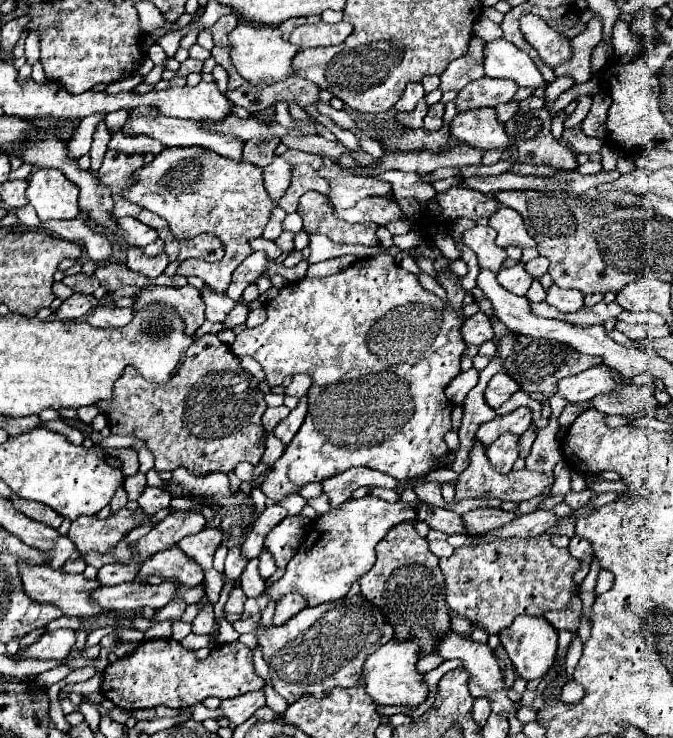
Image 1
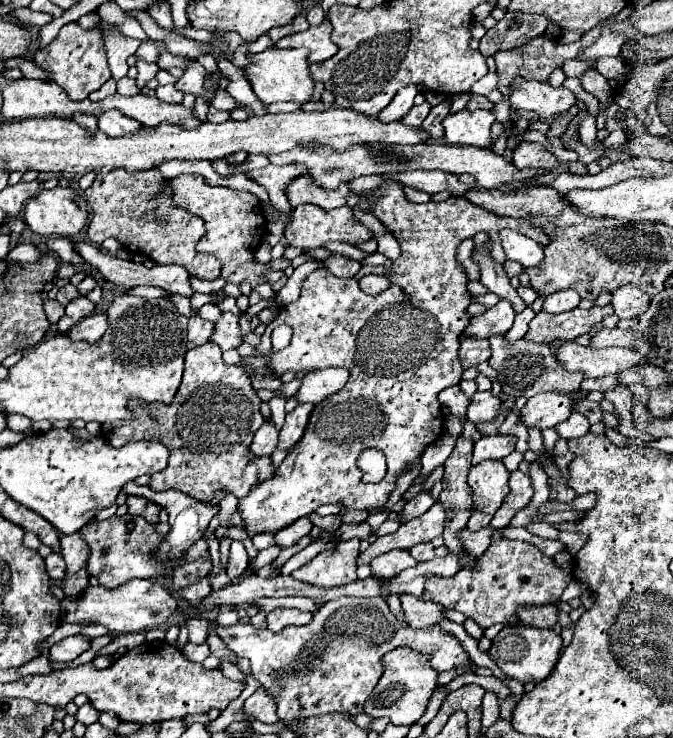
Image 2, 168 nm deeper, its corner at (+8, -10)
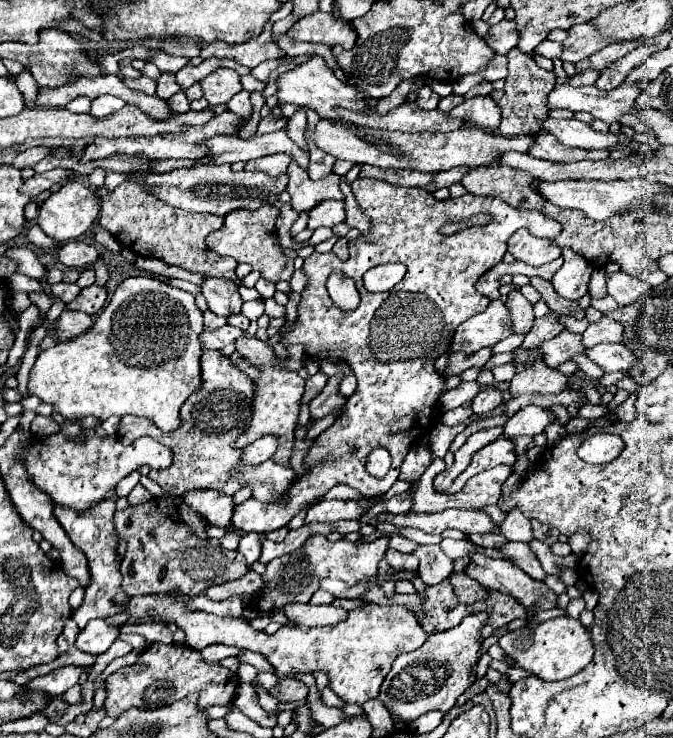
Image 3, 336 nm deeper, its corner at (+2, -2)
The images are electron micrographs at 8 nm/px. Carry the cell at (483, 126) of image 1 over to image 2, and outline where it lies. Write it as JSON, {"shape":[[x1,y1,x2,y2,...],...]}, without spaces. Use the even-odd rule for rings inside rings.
{"shape":[[462,109,454,115,448,115,442,125,446,129,444,139,452,145,474,145,488,147,490,145,490,127,494,123,492,111,468,111]]}

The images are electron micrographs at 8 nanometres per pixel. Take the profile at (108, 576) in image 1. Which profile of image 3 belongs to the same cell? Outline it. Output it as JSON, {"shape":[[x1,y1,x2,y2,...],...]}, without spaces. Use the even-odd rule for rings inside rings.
{"shape":[[212,489,186,491,182,495,182,503,186,503,194,513,198,513,206,523,216,527,228,527,234,511,232,497,222,495]]}

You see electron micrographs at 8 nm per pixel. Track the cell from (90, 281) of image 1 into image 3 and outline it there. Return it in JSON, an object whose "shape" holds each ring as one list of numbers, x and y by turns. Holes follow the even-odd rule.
{"shape":[[56,283,56,285,50,287,50,293,52,293,54,297,60,297,64,303,70,303,72,299,78,297,80,287,78,287,76,283]]}

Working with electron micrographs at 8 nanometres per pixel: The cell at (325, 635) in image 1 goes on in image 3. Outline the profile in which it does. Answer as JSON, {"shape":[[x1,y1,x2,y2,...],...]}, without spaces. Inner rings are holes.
{"shape":[[168,591,168,593,146,593,146,595,136,595,130,597,124,605,122,611,130,615,130,623,140,623,140,621,174,621,188,637,188,645,194,649,204,649,206,645,212,643,224,643,224,645,234,645,240,649,250,649,256,651,260,655,264,655,264,659,274,667,276,677,290,677,296,679,298,673,316,673,322,671,328,677,328,687,342,697,346,703,358,703,364,705,370,699,378,697,378,689,384,681,384,677,388,675,394,659,402,653,410,653,414,649,418,649,422,645,422,639,428,637,428,633,422,629,422,625,418,623,416,615,406,607,406,605,378,605,378,603,364,603,360,609,352,609,348,611,348,617,336,625,324,625,324,627,280,627,274,635,268,635,266,631,258,631,254,629,246,619,240,617,218,617,206,611,190,611,186,607,186,597,178,591]]}

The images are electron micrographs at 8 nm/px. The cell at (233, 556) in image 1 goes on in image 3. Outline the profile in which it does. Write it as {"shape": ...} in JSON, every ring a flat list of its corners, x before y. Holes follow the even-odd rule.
{"shape":[[246,533,240,537,238,551,244,555,248,565,258,561,258,557,260,557,260,539,262,539,262,535,254,535,254,533]]}

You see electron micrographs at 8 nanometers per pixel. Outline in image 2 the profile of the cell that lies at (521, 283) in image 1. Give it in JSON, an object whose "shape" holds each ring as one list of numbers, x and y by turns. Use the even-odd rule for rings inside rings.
{"shape":[[502,299,496,307,490,307,486,313,472,317,468,327,464,329,464,337,490,339,492,335,506,335,506,331,514,323,514,317,516,315,512,311,512,305]]}

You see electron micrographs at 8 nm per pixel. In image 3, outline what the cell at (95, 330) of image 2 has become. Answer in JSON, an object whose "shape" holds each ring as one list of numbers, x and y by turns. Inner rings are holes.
{"shape":[[64,311,60,319,54,323,54,335,56,339,72,339,82,333,86,333,92,327,92,317,86,313,74,313,74,311]]}

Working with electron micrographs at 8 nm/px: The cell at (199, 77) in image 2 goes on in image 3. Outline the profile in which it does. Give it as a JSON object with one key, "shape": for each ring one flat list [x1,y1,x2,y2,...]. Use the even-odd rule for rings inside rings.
{"shape":[[220,67,220,69,212,71,208,77,204,77,198,83,202,85,204,97,210,105,228,103,242,89,240,75,232,69,226,69,226,67]]}

